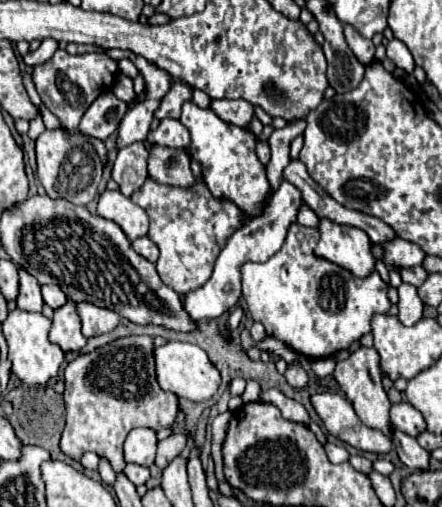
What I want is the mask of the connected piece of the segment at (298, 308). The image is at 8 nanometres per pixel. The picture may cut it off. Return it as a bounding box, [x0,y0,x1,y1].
[242,222,390,360]

